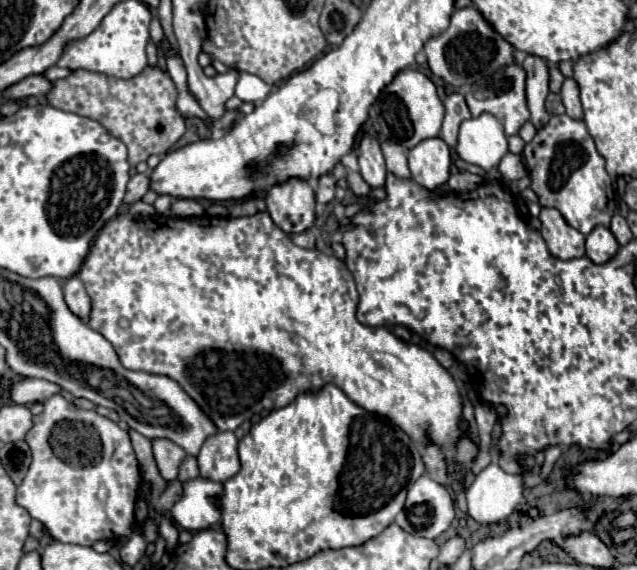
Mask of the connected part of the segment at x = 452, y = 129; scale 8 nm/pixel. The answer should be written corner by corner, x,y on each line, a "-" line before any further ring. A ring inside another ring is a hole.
452,92
446,96
444,100
444,108
446,108
446,116
444,116
444,122
442,122
442,130
440,130
440,138
450,146
454,148
456,142
458,142
458,128
464,120
470,120
470,112
468,112
468,106
464,102
464,96
458,94
458,92

